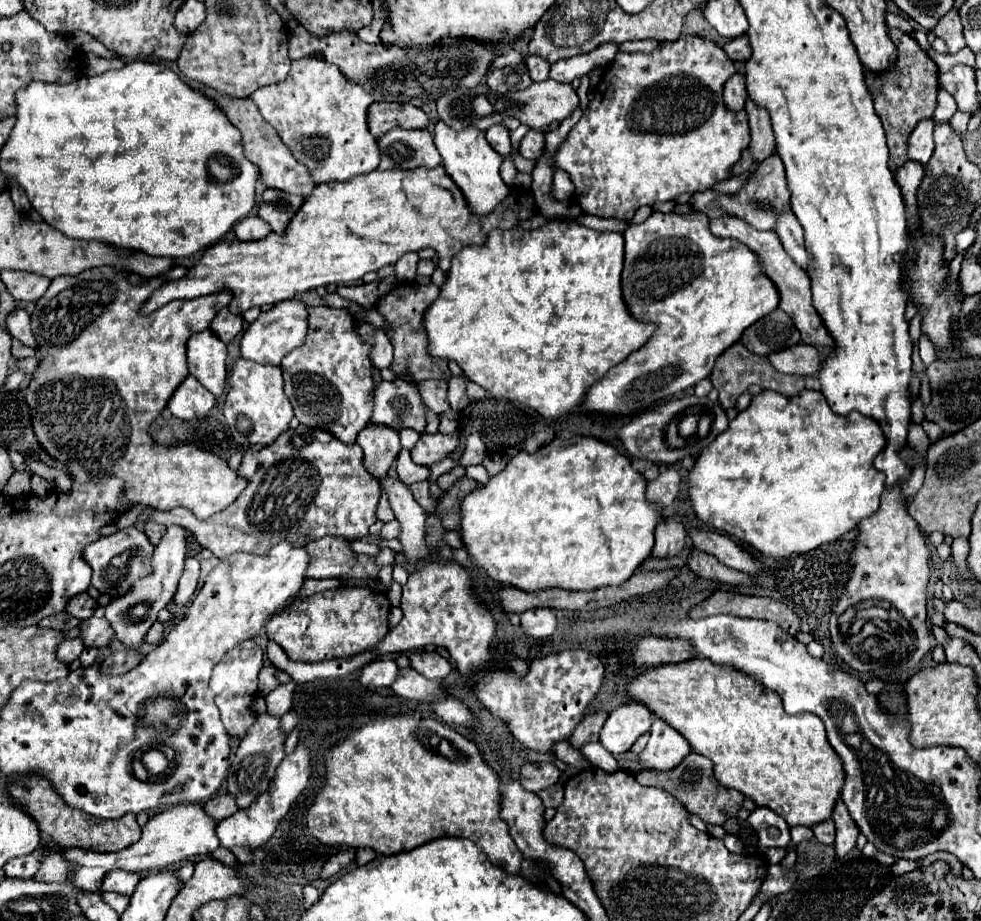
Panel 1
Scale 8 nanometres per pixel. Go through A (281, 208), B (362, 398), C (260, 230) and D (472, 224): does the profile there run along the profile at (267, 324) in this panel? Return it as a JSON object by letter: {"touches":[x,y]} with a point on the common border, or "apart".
{"A":"apart","B":{"touches":[304,340]},"C":"apart","D":{"touches":[284,299]}}

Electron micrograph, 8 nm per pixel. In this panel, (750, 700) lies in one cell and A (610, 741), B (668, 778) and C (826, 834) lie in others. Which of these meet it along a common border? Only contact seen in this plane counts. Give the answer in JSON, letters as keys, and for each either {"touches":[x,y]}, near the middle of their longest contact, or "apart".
{"A":{"touches":[643,705]},"B":{"touches":[714,776]},"C":{"touches":[820,822]}}

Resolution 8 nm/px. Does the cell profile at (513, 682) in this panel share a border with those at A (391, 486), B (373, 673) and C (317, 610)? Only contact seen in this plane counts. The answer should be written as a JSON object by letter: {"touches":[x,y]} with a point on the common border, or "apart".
{"A":{"touches":[424,560]},"B":{"touches":[376,659]},"C":{"touches":[325,660]}}

